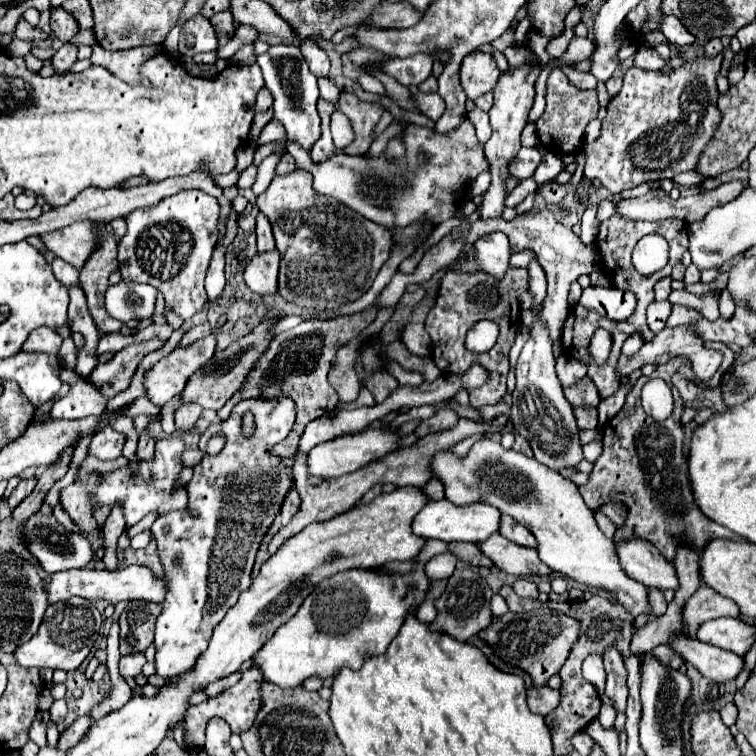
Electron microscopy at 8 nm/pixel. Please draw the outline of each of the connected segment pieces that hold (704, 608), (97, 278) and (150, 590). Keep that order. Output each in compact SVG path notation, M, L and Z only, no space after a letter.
M700 586L696 594L686 602L684 606L684 622L690 630L690 636L696 636L696 628L704 624L706 620L720 618L720 616L740 616L740 608L736 608L734 600L728 600L720 596L718 592L712 592L708 586Z
M108 226L102 232L100 246L88 258L84 268L80 270L80 286L86 292L88 308L90 308L90 314L94 318L96 328L98 328L100 334L120 332L123 326L136 328L139 325L136 320L130 320L130 322L122 324L122 322L110 318L106 308L104 308L104 292L106 292L106 288L120 280L116 248L118 248L118 242L116 242L116 238L112 234L112 228Z
M128 566L122 570L68 570L68 572L56 572L48 580L48 602L68 600L70 596L82 596L86 600L108 600L112 604L118 602L132 602L132 600L150 600L156 604L164 602L166 596L166 580L156 576L146 566Z

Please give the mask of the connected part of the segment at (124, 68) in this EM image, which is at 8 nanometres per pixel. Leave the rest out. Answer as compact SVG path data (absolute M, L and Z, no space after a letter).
M96 44L90 60L92 60L92 64L100 64L100 66L108 68L116 78L120 78L120 80L124 80L128 84L144 84L146 86L146 80L140 78L138 68L146 58L156 56L158 52L160 52L158 46L108 52L106 48L100 48L100 44Z

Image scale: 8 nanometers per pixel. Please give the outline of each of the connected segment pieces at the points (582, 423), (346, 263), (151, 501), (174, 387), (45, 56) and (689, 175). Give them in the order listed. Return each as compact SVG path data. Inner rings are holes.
M578 406L578 408L574 408L574 414L576 414L580 430L590 430L590 428L598 426L598 412L596 412L596 408L580 408Z
M296 170L288 176L274 176L268 190L258 196L258 208L262 214L268 216L272 224L276 248L282 256L278 292L284 300L294 302L298 306L324 312L328 310L328 306L344 306L352 300L358 300L372 286L378 270L390 256L390 230L372 220L366 220L364 216L360 216L358 212L350 210L334 198L316 194L316 190L312 188L312 176L304 170Z
M178 434L160 438L156 442L156 454L154 460L146 462L134 462L132 466L124 466L112 472L106 472L100 482L96 484L94 496L98 506L108 506L114 508L116 504L120 504L126 526L134 526L136 522L140 522L146 514L156 512L158 516L164 516L172 510L182 510L188 506L188 492L186 486L182 488L174 488L176 480L184 468L182 464L182 452L184 452L184 440Z
M210 334L186 348L176 348L172 354L162 358L152 370L144 376L146 396L152 404L164 406L172 396L184 390L188 376L198 372L214 354L216 338Z
M56 39L54 40L54 44L52 44L50 48L46 48L46 49L34 48L31 51L31 54L41 60L51 60L54 54L57 52L57 50L62 47L62 45L63 42Z
M686 172L686 174L674 176L674 182L686 184L686 186L702 186L704 180L706 180L706 176L696 176L696 172Z

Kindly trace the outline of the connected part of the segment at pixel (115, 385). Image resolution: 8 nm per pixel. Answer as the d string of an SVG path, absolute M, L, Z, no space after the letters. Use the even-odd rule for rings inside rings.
M150 340L144 344L130 344L126 348L122 348L120 352L116 352L108 362L98 364L96 370L90 376L90 382L100 388L100 392L108 398L116 396L118 392L126 390L130 386L130 380L140 364L140 360L150 354L152 350L158 350L162 346L162 342Z

